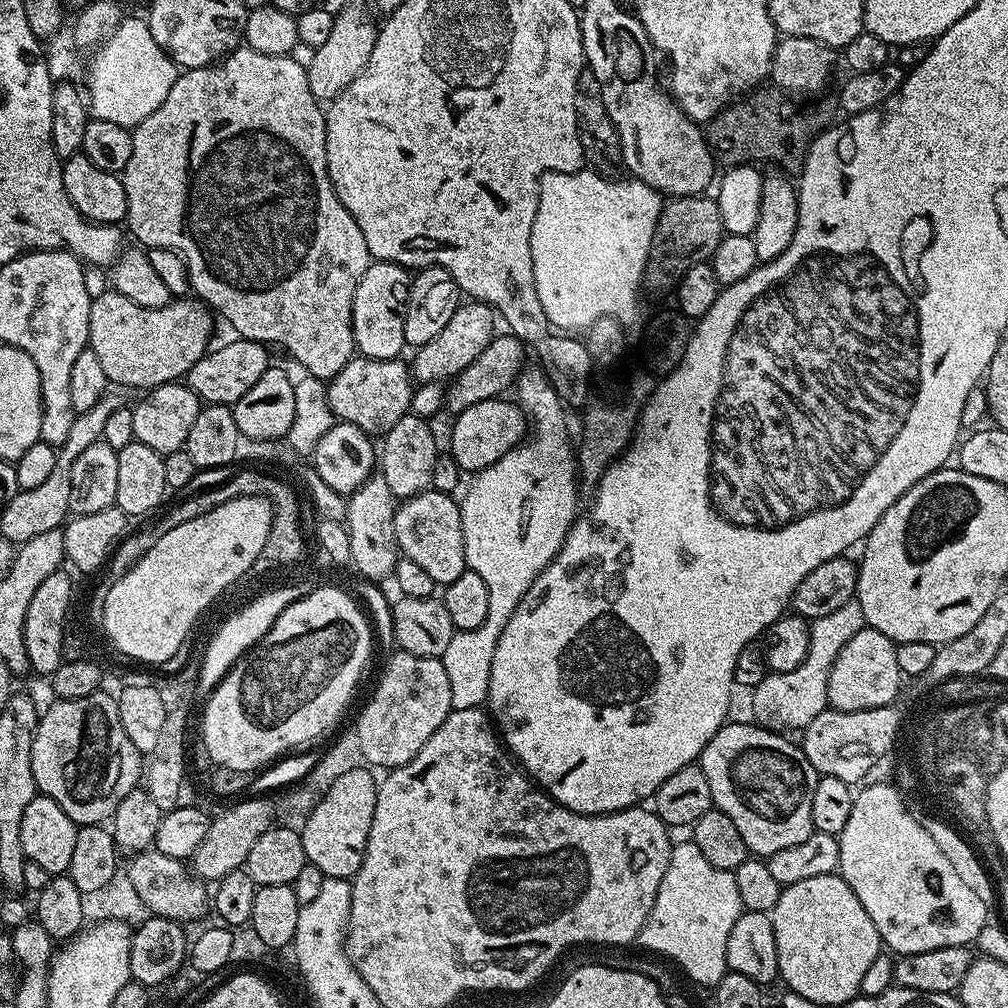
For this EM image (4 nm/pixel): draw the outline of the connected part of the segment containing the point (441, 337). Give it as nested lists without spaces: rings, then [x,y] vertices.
[[[464,302],[458,310],[454,310],[454,315],[450,322],[446,322],[440,333],[435,338],[430,338],[422,347],[415,349],[411,353],[410,372],[420,384],[435,384],[437,382],[448,382],[460,375],[486,346],[490,346],[492,337],[497,331],[497,321],[494,319],[493,309],[487,304],[479,302]]]

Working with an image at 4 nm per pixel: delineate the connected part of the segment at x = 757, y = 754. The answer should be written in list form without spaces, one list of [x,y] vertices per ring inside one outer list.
[[[725,722],[718,730],[718,734],[714,734],[714,738],[710,738],[710,742],[706,742],[706,746],[702,750],[698,761],[702,774],[706,774],[706,783],[710,786],[710,794],[712,795],[712,803],[714,808],[722,811],[727,817],[734,822],[735,828],[742,836],[749,853],[756,858],[767,858],[778,854],[778,850],[786,850],[786,846],[798,846],[798,842],[806,842],[806,838],[810,838],[810,834],[814,831],[812,819],[810,818],[810,802],[814,802],[814,786],[818,779],[818,774],[814,770],[814,766],[810,766],[810,762],[806,758],[803,747],[799,743],[791,744],[787,740],[787,735],[781,734],[776,730],[761,728],[755,722],[747,722],[748,724],[732,724],[733,722]]]

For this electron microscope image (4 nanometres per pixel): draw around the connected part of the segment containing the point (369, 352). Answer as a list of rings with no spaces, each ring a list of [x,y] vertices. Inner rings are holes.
[[[378,260],[371,264],[366,270],[366,274],[362,274],[362,282],[358,282],[358,290],[354,290],[354,306],[352,307],[352,329],[354,330],[354,342],[356,343],[356,352],[361,357],[370,360],[395,360],[401,355],[400,351],[405,351],[404,343],[404,327],[406,326],[406,306],[408,305],[408,290],[412,287],[413,277],[410,275],[409,269],[402,267],[400,264],[391,264],[385,260]]]

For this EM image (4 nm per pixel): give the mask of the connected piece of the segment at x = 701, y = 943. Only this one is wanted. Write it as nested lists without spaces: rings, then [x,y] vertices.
[[[686,838],[681,844],[680,841],[673,843],[670,862],[662,878],[662,886],[658,886],[658,898],[654,898],[654,906],[642,926],[638,944],[657,952],[660,956],[669,956],[694,983],[715,986],[718,982],[722,982],[722,978],[728,972],[726,946],[730,942],[730,930],[734,930],[734,922],[738,922],[743,911],[744,907],[738,898],[735,871],[712,866],[698,846]]]

